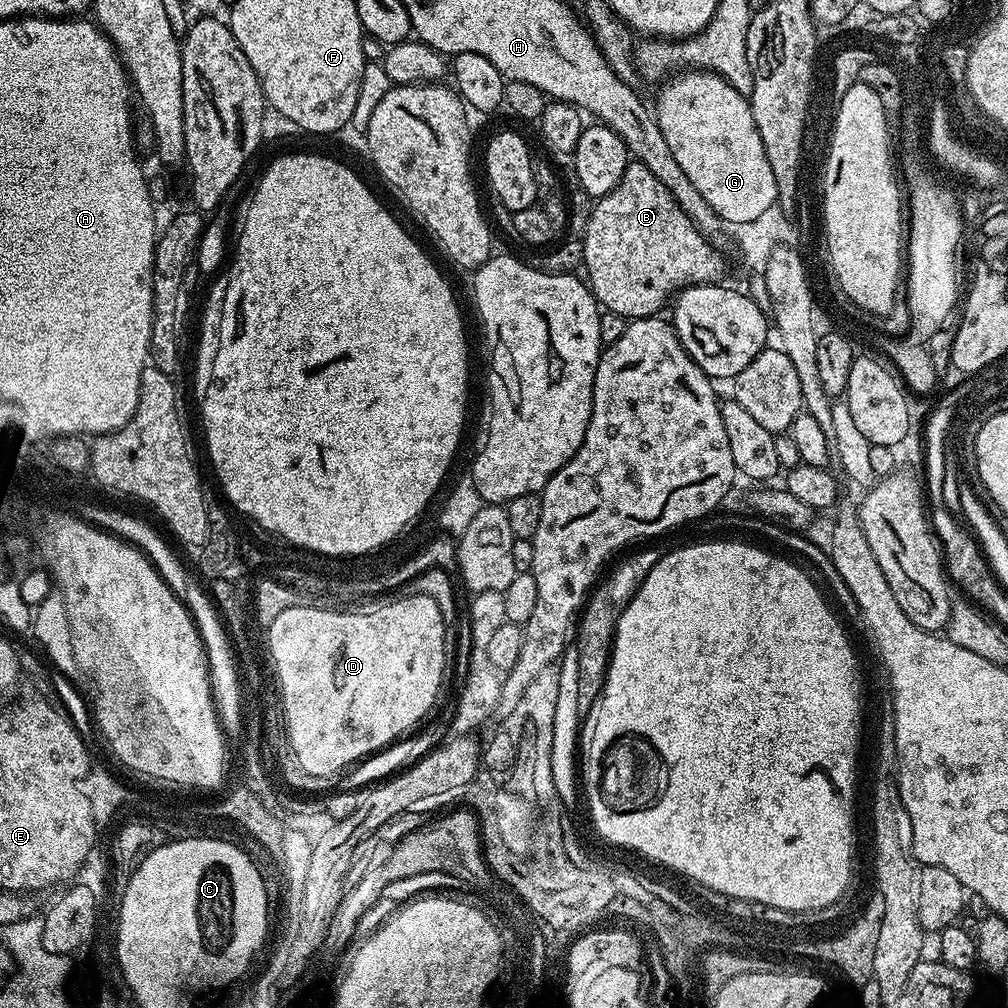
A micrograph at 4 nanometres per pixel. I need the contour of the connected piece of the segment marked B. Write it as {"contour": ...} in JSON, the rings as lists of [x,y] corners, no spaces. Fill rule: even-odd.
{"contour":[[[629,162],[618,186],[610,194],[595,201],[592,213],[588,216],[588,225],[584,228],[583,267],[588,268],[586,283],[592,289],[596,303],[601,309],[622,314],[629,320],[640,320],[644,316],[663,313],[664,303],[684,289],[695,284],[715,284],[723,281],[724,256],[716,249],[717,245],[700,233],[694,222],[674,202],[670,190],[654,178],[646,165]]]}

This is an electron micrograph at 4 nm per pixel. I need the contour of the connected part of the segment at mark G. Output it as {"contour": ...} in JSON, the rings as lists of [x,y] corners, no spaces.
{"contour":[[[688,70],[673,75],[667,82],[661,83],[658,89],[660,93],[654,103],[654,115],[662,130],[662,138],[666,138],[666,146],[670,146],[670,154],[674,154],[686,178],[698,186],[698,194],[702,194],[702,198],[714,206],[720,219],[729,225],[762,220],[777,203],[776,188],[774,173],[766,158],[754,115],[751,114],[749,97],[734,90],[734,86],[730,86],[730,82],[723,80],[716,72],[703,70]]]}

